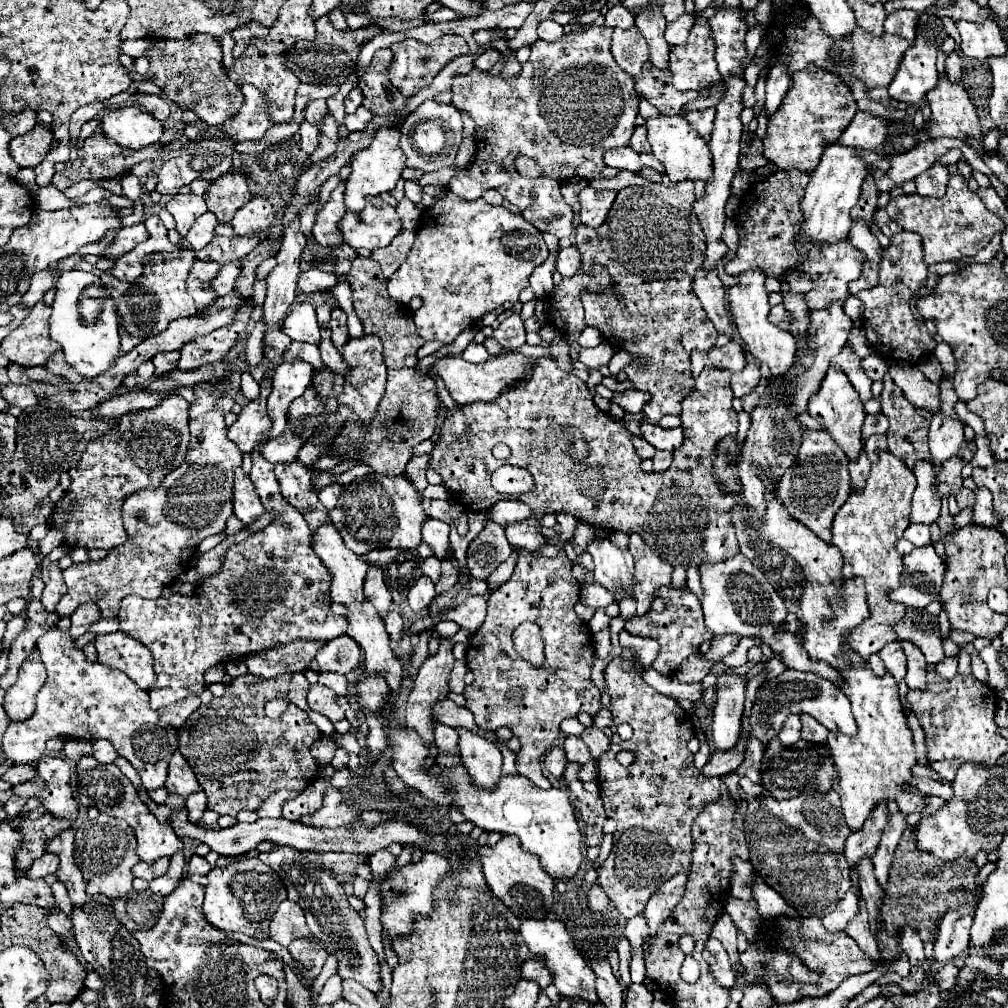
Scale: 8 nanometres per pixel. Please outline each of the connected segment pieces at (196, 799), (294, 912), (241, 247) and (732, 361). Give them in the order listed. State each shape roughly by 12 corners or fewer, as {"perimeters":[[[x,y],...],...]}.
{"perimeters":[[[204,791],[186,797],[186,811],[192,823],[198,823],[206,809]],[[284,899],[270,921],[270,939],[288,947],[312,937],[300,905]],[[214,237],[198,261],[230,263],[260,243],[252,237]],[[738,341],[692,351],[692,375],[706,367],[738,373],[746,365]]]}

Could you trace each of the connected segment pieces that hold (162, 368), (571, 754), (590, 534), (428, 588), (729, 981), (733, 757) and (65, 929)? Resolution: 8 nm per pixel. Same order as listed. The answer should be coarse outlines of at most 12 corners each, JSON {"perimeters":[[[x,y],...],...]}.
{"perimeters":[[[158,353],[152,359],[154,373],[166,375],[174,371],[180,353]],[[566,737],[568,761],[584,765],[592,759],[580,737]],[[579,523],[575,529],[574,544],[586,549],[595,537],[594,528]],[[426,575],[408,593],[414,611],[428,607],[434,599],[434,583]],[[710,941],[716,979],[726,989],[734,987],[736,975],[722,943]],[[746,737],[732,751],[714,751],[704,777],[720,777],[744,761]],[[48,911],[48,927],[56,935],[74,941],[66,913]]]}

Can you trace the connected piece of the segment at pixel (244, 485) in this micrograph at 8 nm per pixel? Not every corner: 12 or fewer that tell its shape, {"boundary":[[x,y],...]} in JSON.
{"boundary":[[234,471],[234,515],[246,525],[264,513],[250,477]]}

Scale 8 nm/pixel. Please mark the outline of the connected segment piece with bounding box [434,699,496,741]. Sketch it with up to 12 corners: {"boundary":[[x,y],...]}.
{"boundary":[[450,699],[436,703],[434,715],[440,723],[464,727],[489,741],[495,731],[485,731],[466,707]]}

